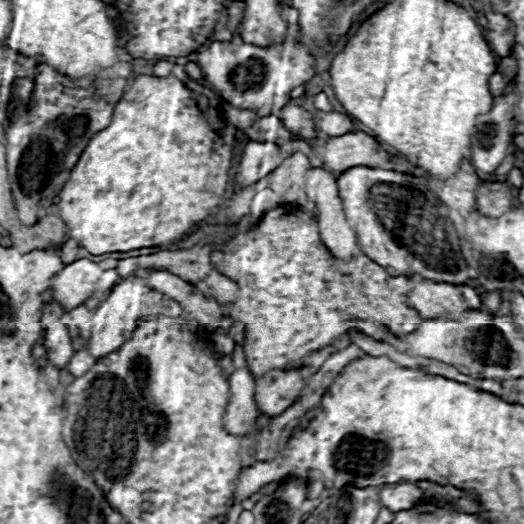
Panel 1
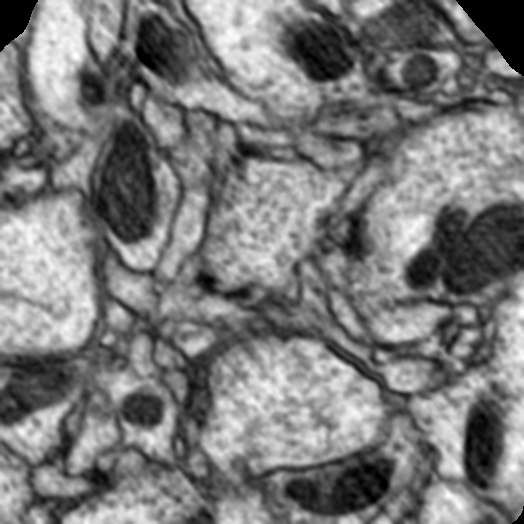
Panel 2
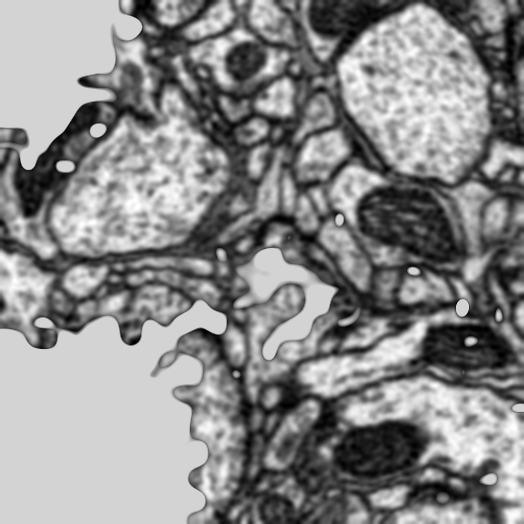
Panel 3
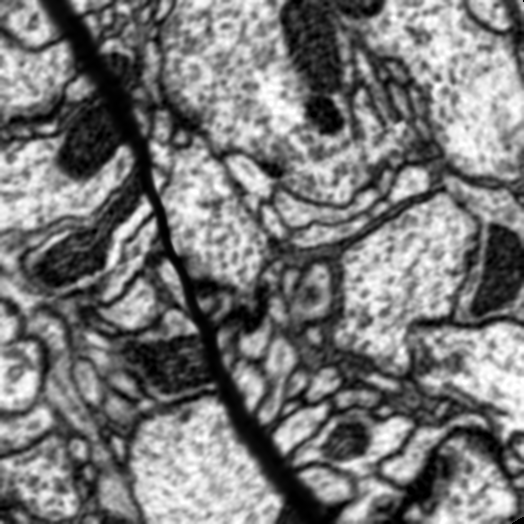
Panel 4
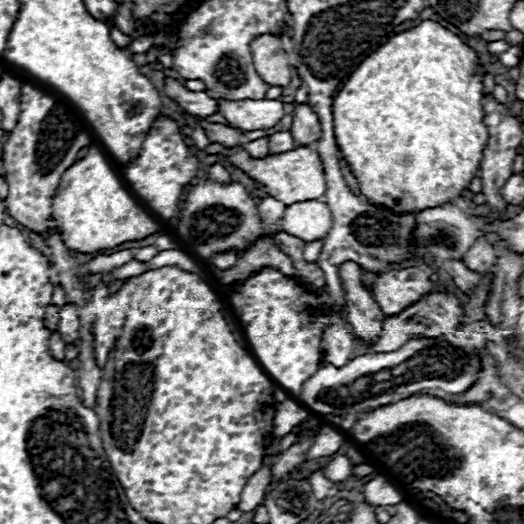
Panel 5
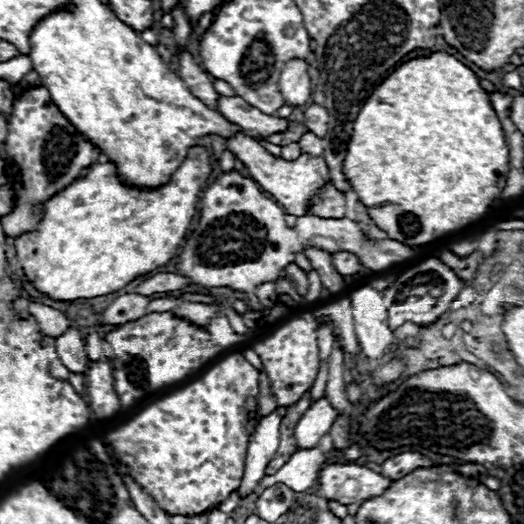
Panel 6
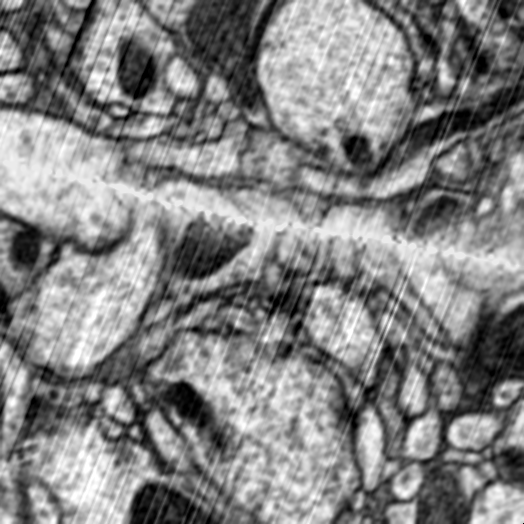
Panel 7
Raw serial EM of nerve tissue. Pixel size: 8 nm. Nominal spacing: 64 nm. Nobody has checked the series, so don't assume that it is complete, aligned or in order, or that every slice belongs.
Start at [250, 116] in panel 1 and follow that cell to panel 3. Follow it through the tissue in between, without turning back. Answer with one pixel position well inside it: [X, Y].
[234, 110]

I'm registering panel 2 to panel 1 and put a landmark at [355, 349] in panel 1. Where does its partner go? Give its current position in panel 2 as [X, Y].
[255, 135]

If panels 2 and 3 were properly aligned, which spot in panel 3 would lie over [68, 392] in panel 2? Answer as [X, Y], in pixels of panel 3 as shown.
[314, 13]

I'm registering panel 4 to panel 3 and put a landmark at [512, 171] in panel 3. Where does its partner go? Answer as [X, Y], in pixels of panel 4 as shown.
[97, 451]

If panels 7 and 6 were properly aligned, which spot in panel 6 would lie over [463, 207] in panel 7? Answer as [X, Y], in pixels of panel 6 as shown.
[451, 289]

